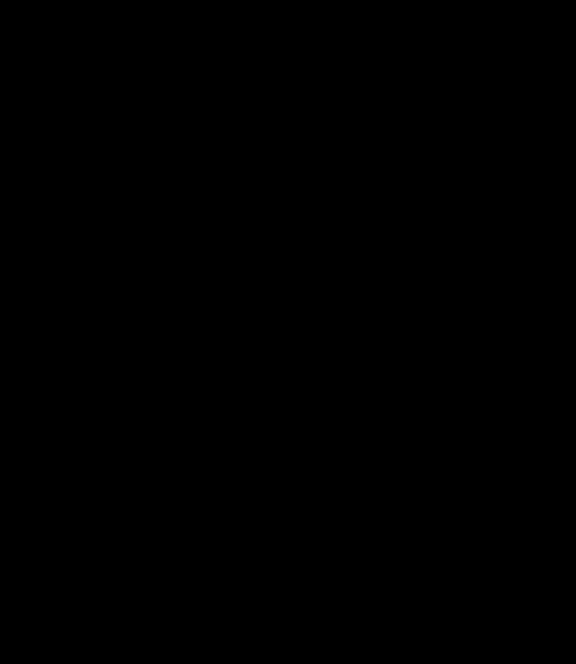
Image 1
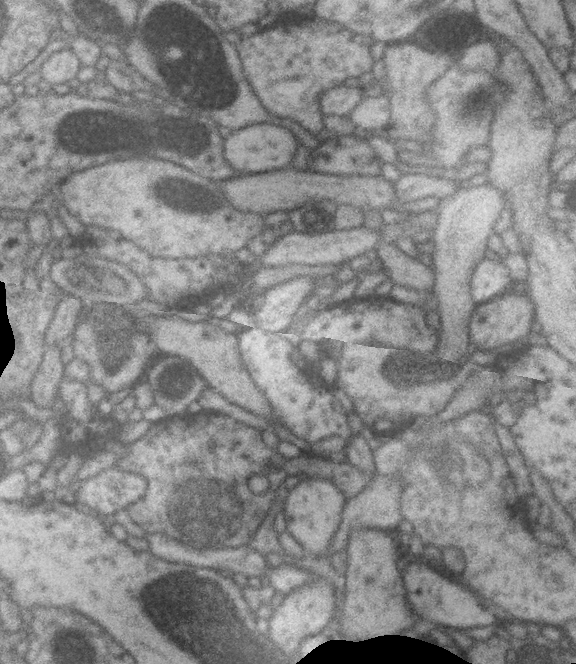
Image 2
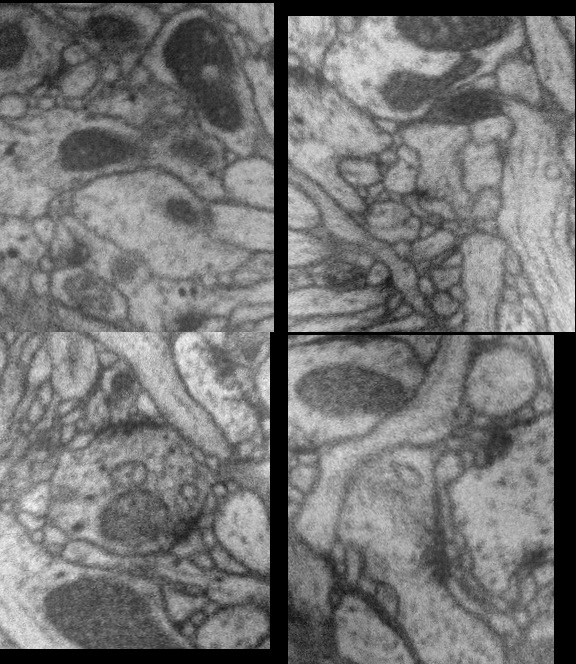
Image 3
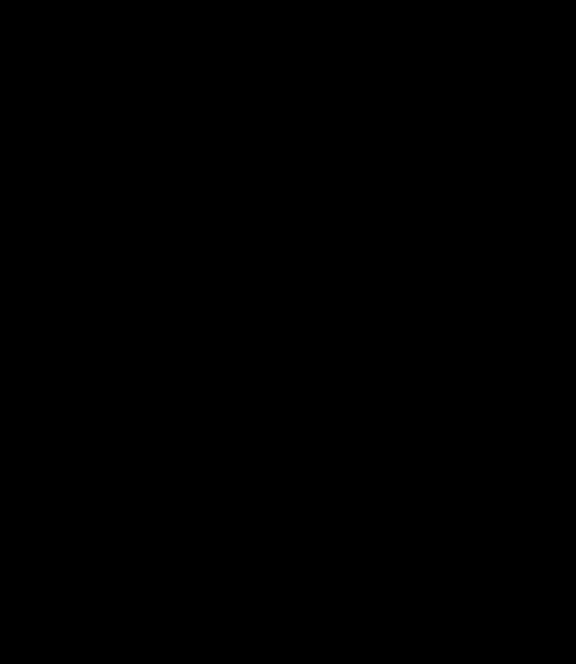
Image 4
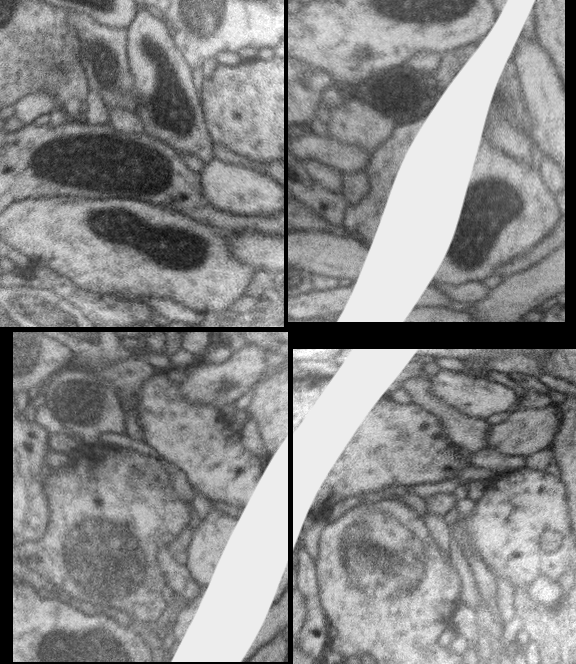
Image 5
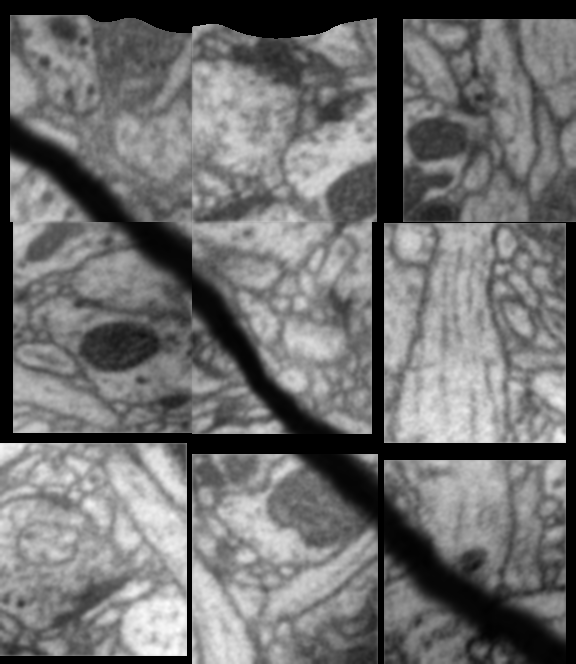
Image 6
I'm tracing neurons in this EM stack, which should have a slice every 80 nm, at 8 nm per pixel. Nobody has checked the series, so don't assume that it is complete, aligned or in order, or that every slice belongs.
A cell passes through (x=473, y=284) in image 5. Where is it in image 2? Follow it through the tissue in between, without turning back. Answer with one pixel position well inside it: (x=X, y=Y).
(x=408, y=188)

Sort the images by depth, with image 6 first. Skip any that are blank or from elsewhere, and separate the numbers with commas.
6, 3, 2, 5

